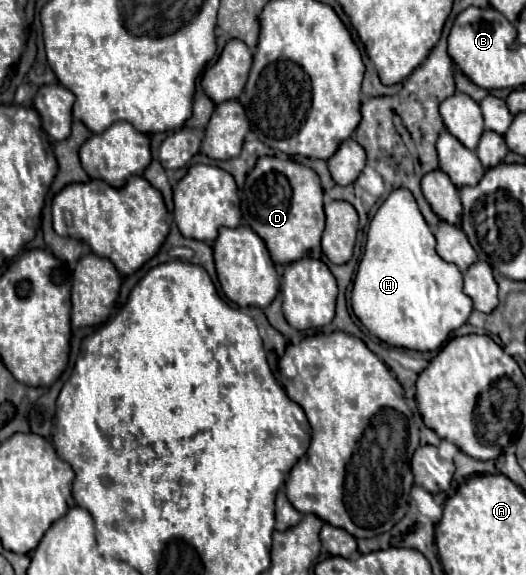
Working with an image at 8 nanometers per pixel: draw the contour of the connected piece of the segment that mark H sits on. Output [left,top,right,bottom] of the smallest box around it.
[352,189,472,353]

